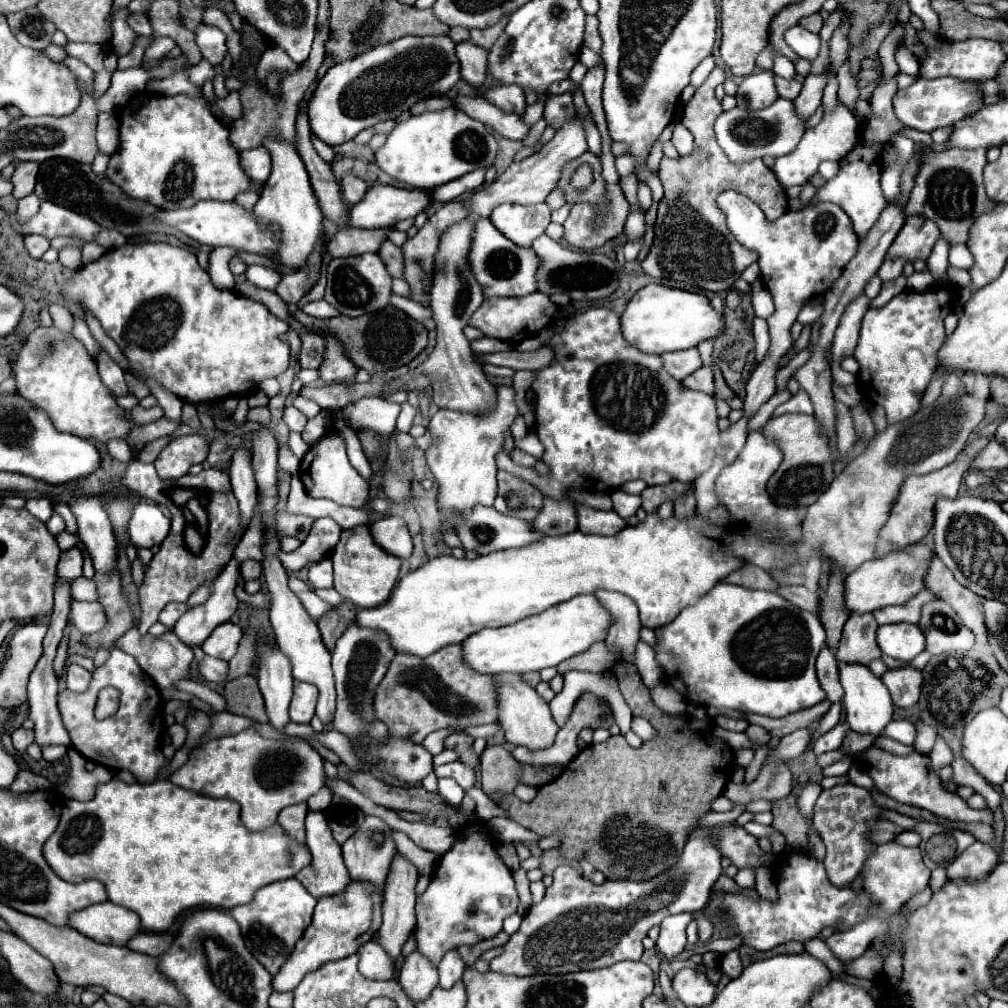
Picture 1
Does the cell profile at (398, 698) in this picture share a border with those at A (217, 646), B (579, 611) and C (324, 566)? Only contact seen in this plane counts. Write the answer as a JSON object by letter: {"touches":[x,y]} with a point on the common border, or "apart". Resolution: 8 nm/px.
{"A":"apart","B":{"touches":[468,666]},"C":"apart"}

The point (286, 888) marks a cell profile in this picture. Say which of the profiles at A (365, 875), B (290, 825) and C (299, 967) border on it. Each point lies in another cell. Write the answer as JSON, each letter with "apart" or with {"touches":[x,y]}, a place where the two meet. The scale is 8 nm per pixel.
{"A":"apart","B":"apart","C":{"touches":[298,938]}}

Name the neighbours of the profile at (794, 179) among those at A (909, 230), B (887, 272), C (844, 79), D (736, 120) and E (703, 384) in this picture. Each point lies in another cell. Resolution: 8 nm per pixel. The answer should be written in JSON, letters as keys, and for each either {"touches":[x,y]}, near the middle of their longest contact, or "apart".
{"A":"apart","B":"apart","C":{"touches":[848,109]},"D":{"touches":[795,147]},"E":"apart"}

